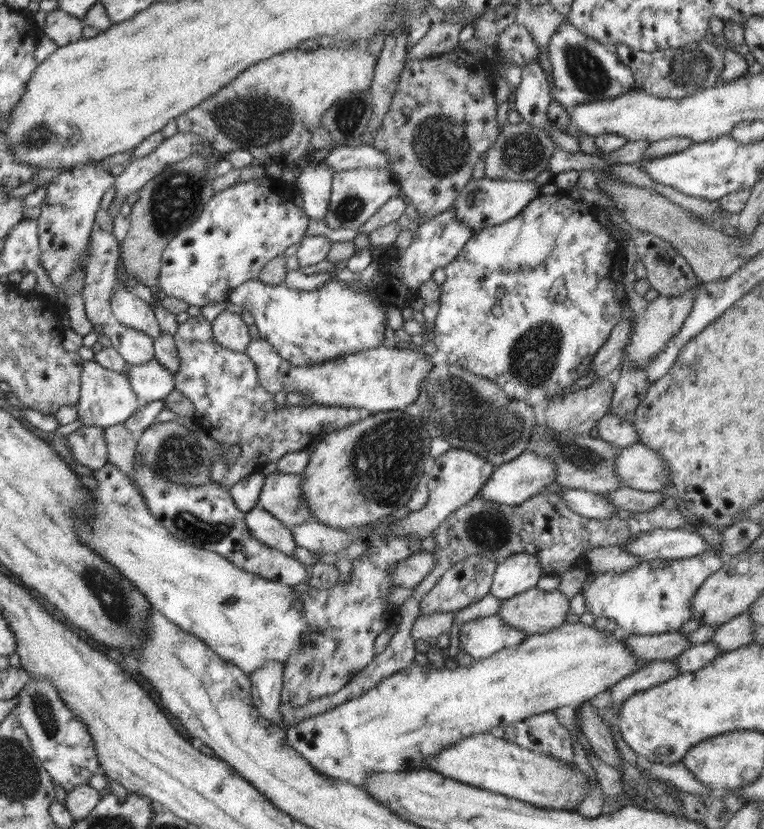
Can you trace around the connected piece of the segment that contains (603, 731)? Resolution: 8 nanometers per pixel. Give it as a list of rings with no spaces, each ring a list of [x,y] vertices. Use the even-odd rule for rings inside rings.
[[[590,701],[585,702],[576,710],[576,717],[581,722],[580,730],[590,743],[595,755],[601,762],[622,770],[621,756],[612,737],[611,729],[606,721],[597,713],[597,708]]]

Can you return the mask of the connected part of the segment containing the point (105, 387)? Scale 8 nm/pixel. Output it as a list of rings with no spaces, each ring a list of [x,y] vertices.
[[[94,359],[83,362],[77,419],[83,426],[104,427],[124,424],[142,402],[132,390],[129,378],[100,366]]]

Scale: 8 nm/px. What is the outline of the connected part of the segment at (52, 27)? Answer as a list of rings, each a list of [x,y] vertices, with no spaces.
[[[59,8],[47,14],[42,35],[46,35],[58,47],[65,46],[83,38],[82,29],[84,26],[78,18],[70,16]]]

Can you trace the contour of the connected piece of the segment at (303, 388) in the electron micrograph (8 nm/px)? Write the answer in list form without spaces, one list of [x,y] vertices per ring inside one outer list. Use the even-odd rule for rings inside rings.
[[[265,340],[250,341],[245,352],[257,368],[257,381],[269,393],[300,392],[312,396],[316,404],[366,408],[373,413],[412,410],[419,397],[422,381],[429,375],[433,363],[430,356],[413,349],[386,347],[366,349],[342,355],[311,366],[292,366]]]

